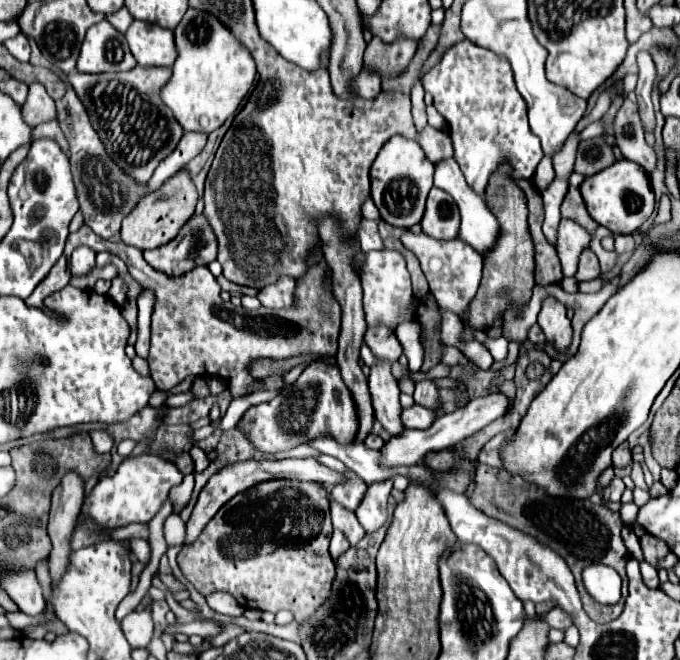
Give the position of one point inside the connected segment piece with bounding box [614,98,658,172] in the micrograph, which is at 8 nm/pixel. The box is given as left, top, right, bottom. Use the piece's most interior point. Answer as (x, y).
(628, 130)

